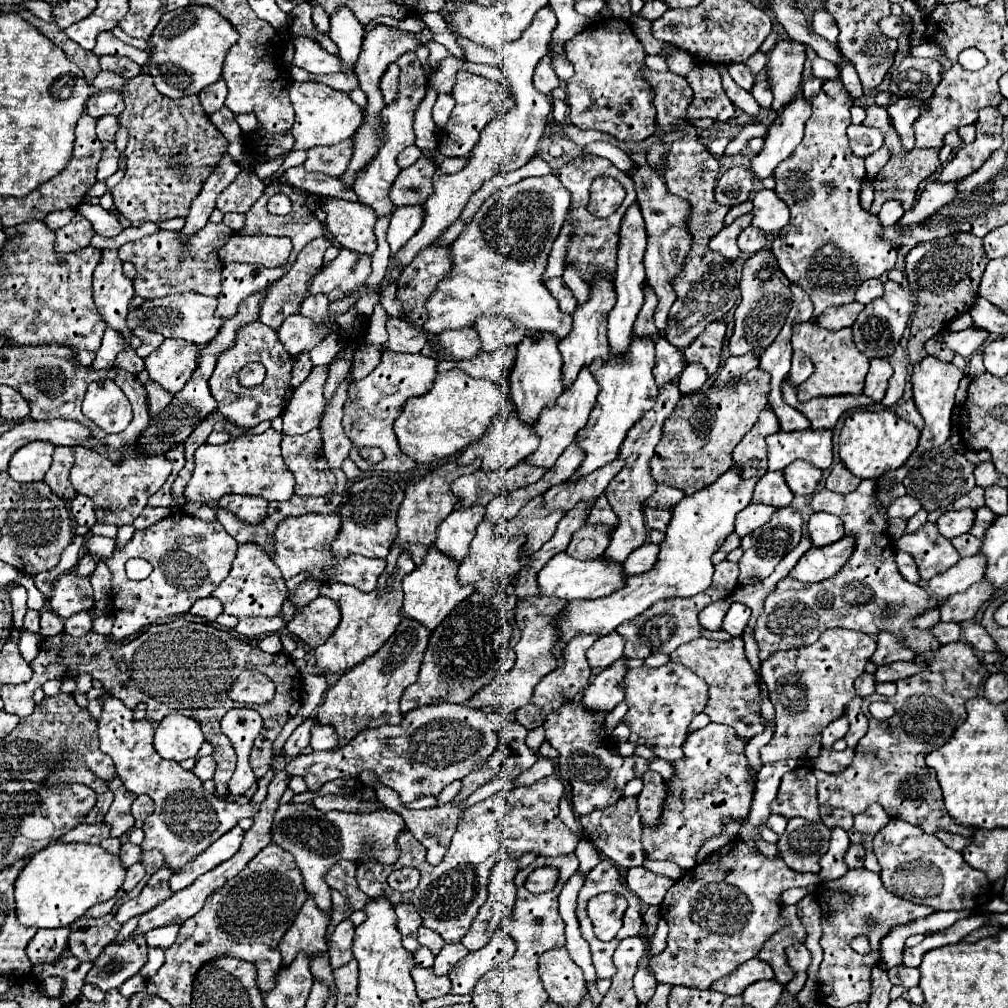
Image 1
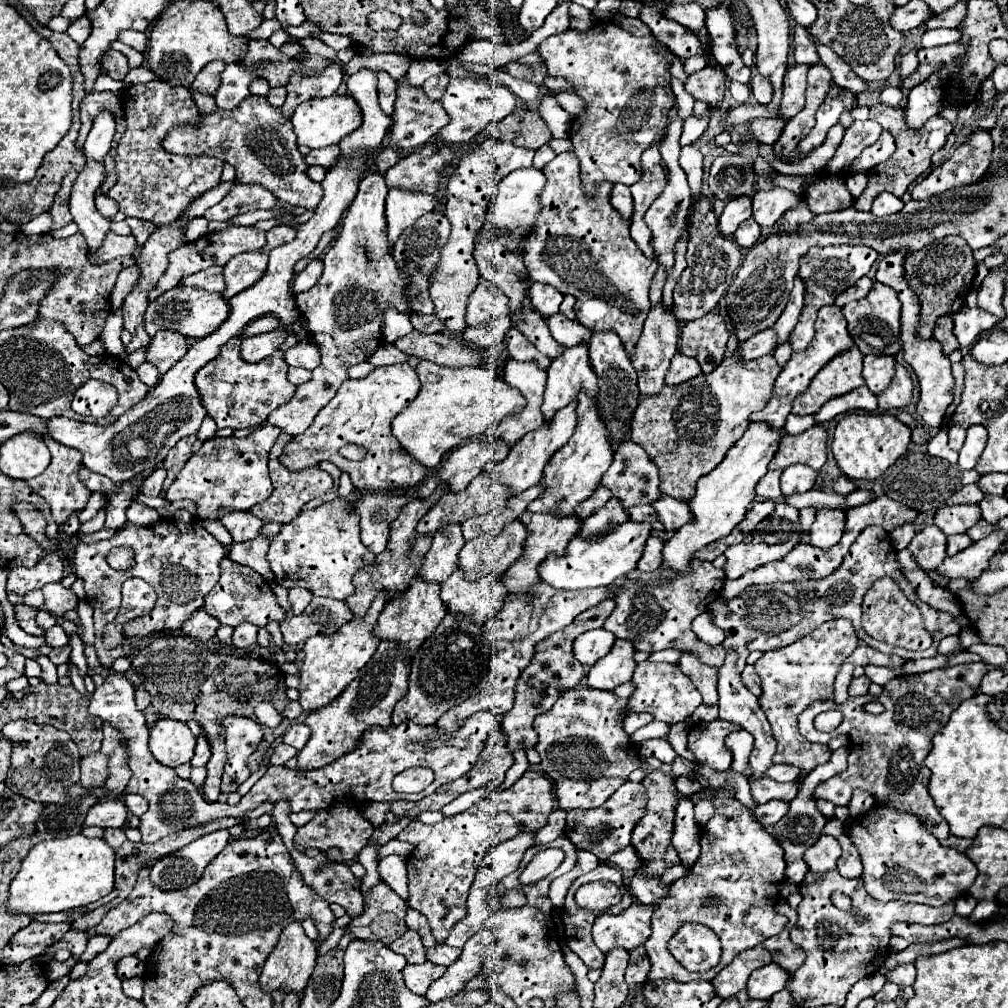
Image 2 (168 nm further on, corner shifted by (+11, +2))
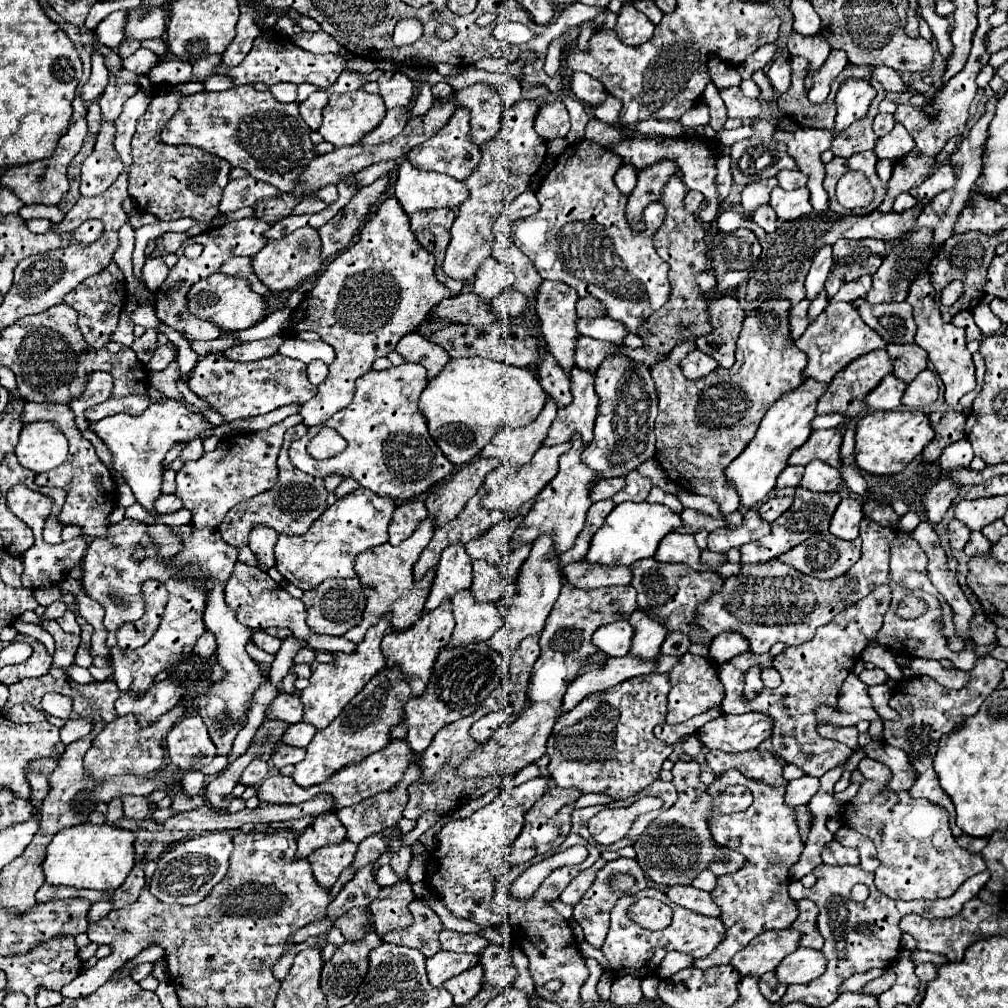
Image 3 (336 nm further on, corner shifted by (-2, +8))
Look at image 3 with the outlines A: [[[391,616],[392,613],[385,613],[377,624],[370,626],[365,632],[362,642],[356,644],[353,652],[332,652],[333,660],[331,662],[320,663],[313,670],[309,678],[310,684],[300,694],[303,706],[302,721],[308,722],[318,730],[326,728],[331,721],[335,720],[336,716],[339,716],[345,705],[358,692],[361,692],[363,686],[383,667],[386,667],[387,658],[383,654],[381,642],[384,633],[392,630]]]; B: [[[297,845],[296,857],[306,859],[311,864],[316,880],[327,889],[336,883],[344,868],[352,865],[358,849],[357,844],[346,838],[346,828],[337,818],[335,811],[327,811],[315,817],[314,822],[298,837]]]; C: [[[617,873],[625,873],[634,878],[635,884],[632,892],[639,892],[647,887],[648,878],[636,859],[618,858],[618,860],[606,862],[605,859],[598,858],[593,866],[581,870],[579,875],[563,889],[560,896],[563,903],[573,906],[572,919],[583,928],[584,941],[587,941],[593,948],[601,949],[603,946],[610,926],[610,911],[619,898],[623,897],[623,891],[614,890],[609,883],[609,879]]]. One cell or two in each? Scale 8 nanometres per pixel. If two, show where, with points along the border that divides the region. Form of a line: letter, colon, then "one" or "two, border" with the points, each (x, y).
A: one
B: two, border (345, 836), (338, 843), (324, 844), (321, 847), (317, 847), (306, 858)
C: two, border (607, 863), (595, 873), (590, 885), (572, 905)

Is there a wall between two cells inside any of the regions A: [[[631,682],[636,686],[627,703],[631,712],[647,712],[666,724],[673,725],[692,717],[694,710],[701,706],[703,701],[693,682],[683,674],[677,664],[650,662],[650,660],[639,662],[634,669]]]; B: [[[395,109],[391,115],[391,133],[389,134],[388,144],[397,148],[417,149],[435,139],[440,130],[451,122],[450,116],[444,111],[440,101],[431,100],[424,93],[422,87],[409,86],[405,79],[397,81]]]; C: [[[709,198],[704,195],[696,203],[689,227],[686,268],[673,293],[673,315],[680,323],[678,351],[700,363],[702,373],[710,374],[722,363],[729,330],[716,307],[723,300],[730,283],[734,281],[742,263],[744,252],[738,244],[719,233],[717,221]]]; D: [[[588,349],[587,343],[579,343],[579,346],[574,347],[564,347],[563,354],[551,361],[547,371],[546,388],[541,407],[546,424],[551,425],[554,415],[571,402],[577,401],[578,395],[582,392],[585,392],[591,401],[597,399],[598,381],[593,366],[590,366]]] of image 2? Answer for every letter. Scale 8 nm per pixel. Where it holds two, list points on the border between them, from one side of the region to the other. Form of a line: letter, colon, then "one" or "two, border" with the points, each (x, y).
A: one
B: one
C: two, border (715, 310), (697, 317), (680, 324)
D: one

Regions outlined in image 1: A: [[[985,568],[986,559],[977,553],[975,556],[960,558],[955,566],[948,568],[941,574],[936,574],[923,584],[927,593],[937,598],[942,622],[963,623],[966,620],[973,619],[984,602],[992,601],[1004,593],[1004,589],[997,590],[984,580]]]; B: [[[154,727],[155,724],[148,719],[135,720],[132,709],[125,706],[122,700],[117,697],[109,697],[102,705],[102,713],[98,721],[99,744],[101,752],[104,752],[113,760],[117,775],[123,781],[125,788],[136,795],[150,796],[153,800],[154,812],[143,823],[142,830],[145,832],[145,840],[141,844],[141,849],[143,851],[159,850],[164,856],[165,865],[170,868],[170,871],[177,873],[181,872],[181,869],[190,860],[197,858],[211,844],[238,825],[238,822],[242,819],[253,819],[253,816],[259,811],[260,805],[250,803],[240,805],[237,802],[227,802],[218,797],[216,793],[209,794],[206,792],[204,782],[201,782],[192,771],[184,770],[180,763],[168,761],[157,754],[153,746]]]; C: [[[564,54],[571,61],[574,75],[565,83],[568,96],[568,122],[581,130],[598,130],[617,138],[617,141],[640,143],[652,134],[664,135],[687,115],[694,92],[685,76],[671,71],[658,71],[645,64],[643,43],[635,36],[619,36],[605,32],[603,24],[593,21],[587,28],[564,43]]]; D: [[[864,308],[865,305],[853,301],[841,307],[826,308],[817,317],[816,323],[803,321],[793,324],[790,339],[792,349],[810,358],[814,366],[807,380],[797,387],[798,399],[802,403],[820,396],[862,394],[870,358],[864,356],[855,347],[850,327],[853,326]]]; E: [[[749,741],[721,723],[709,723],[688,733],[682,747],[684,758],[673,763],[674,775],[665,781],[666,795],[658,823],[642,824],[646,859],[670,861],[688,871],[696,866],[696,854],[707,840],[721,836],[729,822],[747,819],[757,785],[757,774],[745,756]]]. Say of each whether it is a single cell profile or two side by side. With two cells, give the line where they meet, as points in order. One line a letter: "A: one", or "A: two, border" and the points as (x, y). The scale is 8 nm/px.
A: two, border (983, 579), (981, 578), (972, 583), (963, 592), (950, 595), (939, 604)
B: one
C: two, border (645, 64), (639, 70), (639, 74), (652, 90), (652, 104), (659, 132)
D: two, border (815, 323), (829, 330), (849, 327)
E: one

